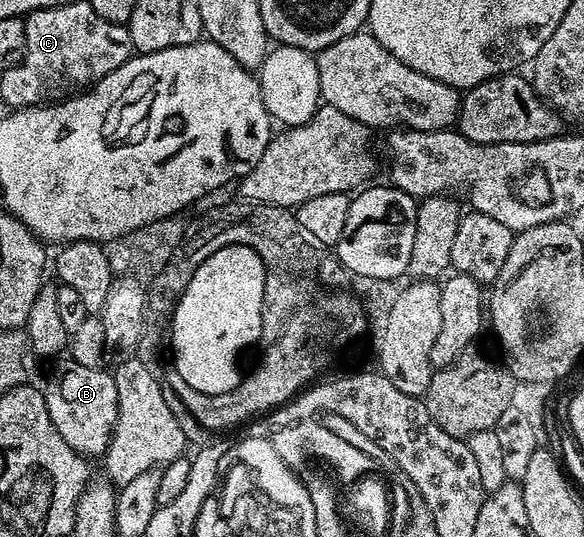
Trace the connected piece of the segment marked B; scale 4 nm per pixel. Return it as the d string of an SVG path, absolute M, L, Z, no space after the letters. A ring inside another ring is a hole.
M66 361L57 369L44 394L51 422L72 450L83 457L91 457L90 455L98 457L105 454L112 439L112 432L115 431L116 421L119 419L118 387L115 386L115 379L111 372L100 372L73 361Z

